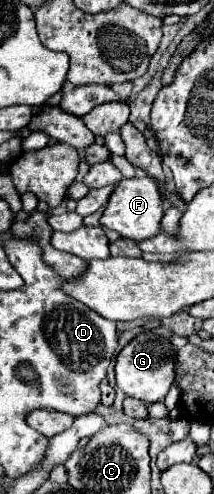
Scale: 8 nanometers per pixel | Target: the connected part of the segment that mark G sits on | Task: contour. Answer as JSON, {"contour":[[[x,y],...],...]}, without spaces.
{"contour":[[[141,332],[117,356],[117,364],[115,364],[117,386],[125,392],[125,396],[139,398],[145,404],[163,400],[173,384],[173,378],[175,378],[173,354],[175,354],[175,350],[173,350],[169,338],[157,336],[155,332]]]}

